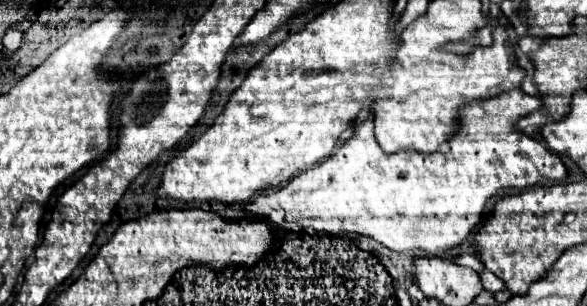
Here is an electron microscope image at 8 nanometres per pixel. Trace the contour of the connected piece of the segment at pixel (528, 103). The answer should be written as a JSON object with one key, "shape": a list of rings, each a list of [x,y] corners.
{"shape":[[[522,89],[506,91],[494,99],[466,105],[466,109],[460,109],[462,127],[458,133],[432,155],[420,155],[414,151],[384,155],[368,121],[358,133],[338,147],[334,157],[310,171],[300,173],[286,187],[260,195],[248,205],[248,209],[256,215],[270,215],[272,209],[284,209],[288,221],[298,221],[302,217],[316,219],[318,233],[358,233],[380,241],[392,251],[422,251],[428,257],[448,257],[452,249],[456,249],[472,233],[472,229],[484,221],[486,201],[490,197],[504,189],[524,187],[524,181],[562,181],[568,177],[568,167],[554,151],[546,147],[546,143],[528,137],[516,127],[522,117],[536,109],[542,109],[542,99],[530,97]]]}

